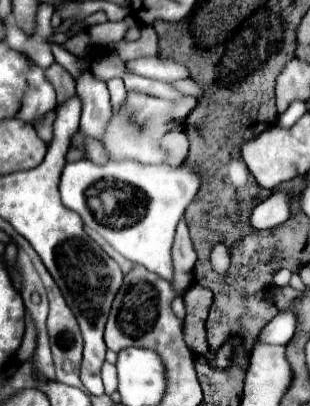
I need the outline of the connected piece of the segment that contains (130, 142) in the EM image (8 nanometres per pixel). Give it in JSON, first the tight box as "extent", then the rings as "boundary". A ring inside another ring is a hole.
{"extent":[100,93,170,165],"boundary":[[[128,93],[124,105],[112,111],[112,121],[108,121],[108,131],[104,131],[104,141],[100,141],[108,153],[108,159],[130,159],[142,165],[164,163],[164,149],[160,139],[166,135],[170,117],[170,103],[164,99],[148,97],[144,93]]]}

